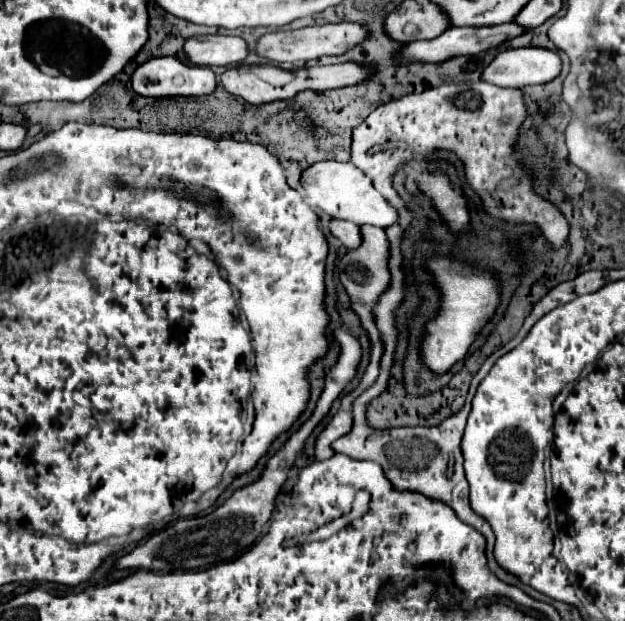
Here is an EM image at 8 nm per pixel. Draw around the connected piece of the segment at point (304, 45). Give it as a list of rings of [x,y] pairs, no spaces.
[[[330,23],[330,25],[316,25],[304,27],[298,31],[274,31],[264,33],[256,43],[256,53],[268,61],[276,63],[304,63],[308,59],[318,59],[322,55],[342,55],[350,47],[358,45],[366,37],[366,27],[358,23]]]

